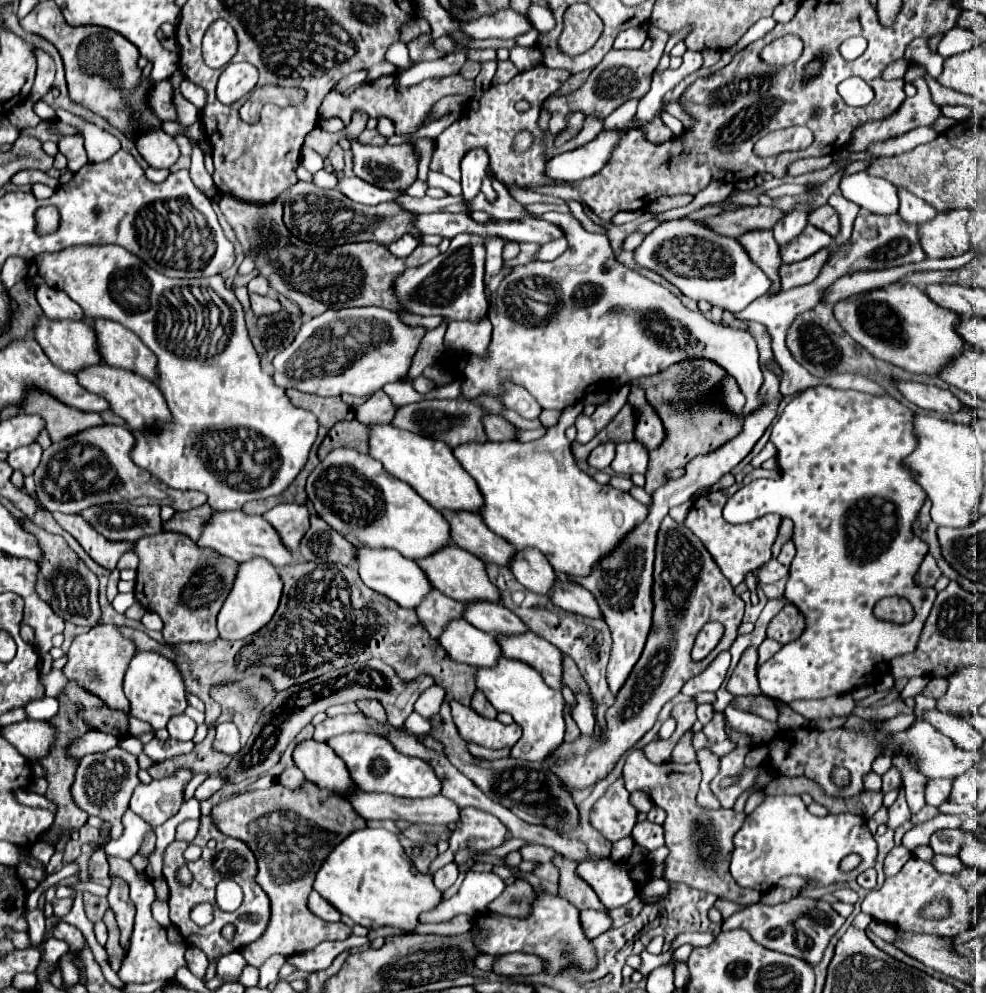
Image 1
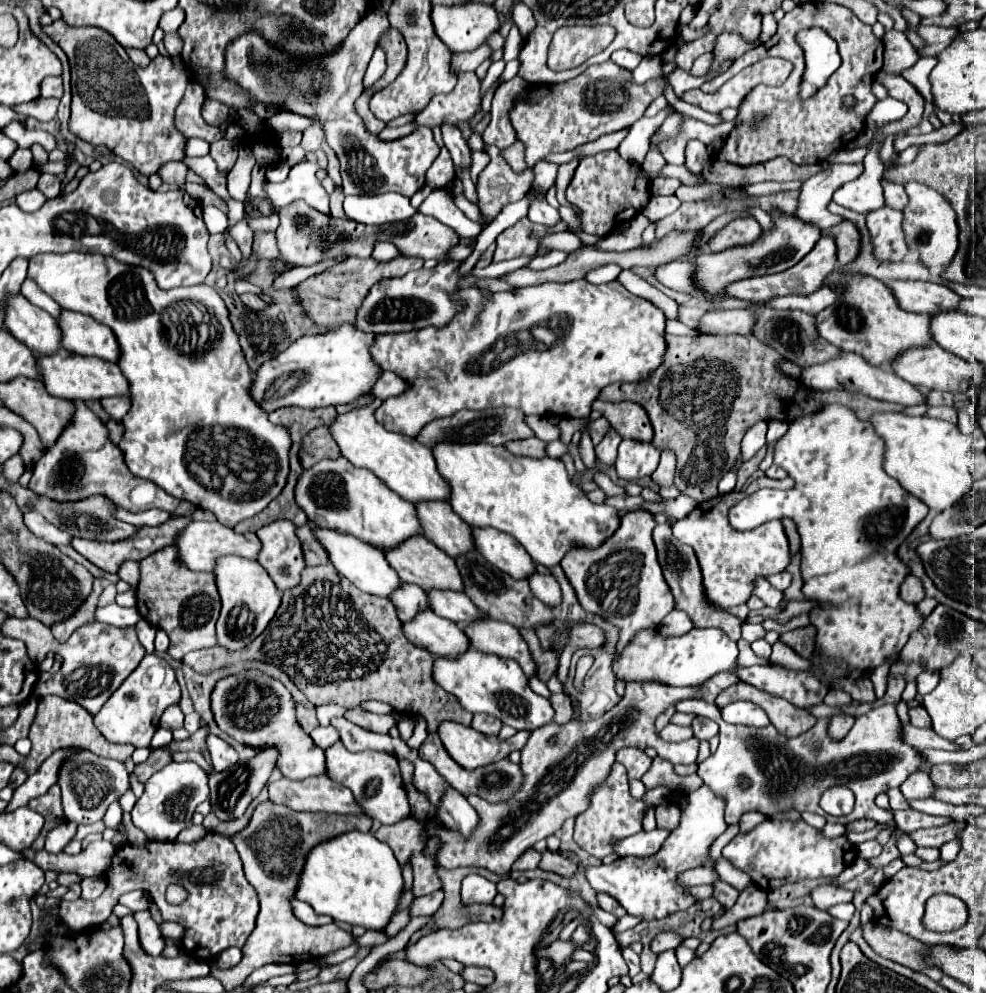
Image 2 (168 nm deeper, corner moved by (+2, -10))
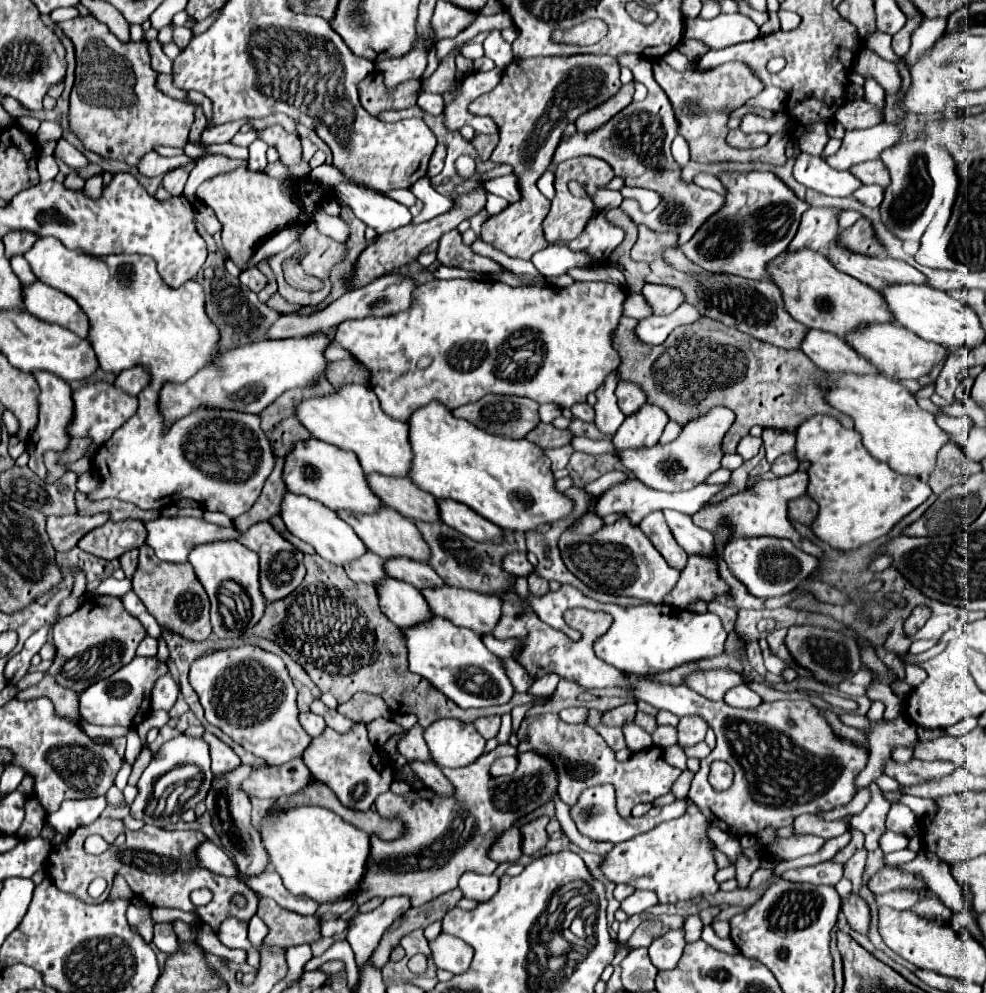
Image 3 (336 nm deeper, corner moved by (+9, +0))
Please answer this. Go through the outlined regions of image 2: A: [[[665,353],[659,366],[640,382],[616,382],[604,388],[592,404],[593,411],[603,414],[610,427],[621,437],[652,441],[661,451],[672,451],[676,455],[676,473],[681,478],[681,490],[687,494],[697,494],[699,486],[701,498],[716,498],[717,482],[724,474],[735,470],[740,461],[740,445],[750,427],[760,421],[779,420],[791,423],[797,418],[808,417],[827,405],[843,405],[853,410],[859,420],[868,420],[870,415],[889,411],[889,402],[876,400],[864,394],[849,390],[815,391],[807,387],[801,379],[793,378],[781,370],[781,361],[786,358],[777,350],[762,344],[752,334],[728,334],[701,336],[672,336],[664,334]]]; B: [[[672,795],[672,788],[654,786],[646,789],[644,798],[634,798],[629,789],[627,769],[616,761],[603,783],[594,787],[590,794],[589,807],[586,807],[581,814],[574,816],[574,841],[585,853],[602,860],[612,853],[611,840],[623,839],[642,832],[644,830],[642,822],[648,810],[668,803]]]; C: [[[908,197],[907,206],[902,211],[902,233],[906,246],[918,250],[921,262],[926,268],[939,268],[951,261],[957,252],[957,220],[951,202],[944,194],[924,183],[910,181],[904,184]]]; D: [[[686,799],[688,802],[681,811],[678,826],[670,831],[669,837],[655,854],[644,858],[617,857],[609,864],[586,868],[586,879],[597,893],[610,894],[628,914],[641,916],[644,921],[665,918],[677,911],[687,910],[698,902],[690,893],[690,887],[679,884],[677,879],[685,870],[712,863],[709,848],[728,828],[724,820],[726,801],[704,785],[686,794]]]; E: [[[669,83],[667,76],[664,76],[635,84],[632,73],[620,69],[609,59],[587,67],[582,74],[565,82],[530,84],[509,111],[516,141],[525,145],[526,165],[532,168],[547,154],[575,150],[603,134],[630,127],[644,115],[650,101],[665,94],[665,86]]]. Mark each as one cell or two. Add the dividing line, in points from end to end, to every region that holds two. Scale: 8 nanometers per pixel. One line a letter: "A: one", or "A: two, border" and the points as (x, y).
A: two, border (598, 399), (612, 402), (628, 399), (639, 404), (646, 411), (650, 421), (652, 440)
B: one
C: one
D: one
E: one

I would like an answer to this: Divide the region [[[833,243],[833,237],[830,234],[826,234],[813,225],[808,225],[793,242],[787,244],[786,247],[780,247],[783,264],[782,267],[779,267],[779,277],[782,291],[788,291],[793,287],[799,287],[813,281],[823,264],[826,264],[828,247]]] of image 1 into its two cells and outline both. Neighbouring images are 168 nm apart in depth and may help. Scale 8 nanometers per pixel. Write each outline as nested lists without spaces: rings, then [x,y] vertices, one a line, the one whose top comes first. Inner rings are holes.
[[[808,225],[793,242],[786,247],[780,247],[780,255],[784,264],[801,262],[833,243],[833,237],[830,234],[826,234],[813,225]]]
[[[825,248],[801,262],[783,263],[782,267],[779,267],[782,291],[809,284],[819,274],[823,264],[826,264],[827,258],[828,248]]]

